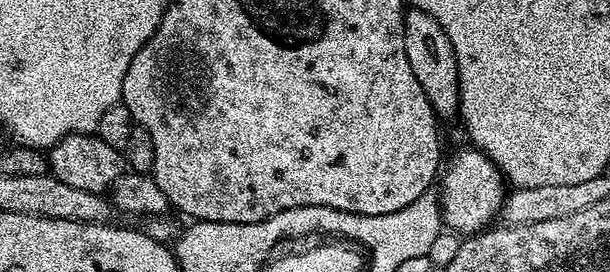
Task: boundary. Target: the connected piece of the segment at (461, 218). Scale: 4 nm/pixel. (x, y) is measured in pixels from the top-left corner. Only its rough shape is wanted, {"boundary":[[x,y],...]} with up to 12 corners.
{"boundary":[[476,148],[448,159],[441,220],[472,236],[500,215],[507,183]]}

